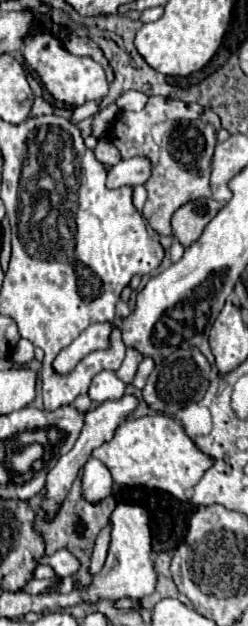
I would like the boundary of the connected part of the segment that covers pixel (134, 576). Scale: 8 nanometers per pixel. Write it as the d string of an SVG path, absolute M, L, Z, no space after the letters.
M118 504L112 514L110 514L110 548L106 562L96 574L92 586L88 590L80 588L70 594L58 594L58 592L48 592L48 610L56 608L66 608L80 604L84 600L96 602L100 598L142 598L154 592L154 582L156 582L156 570L154 564L150 562L150 552L152 552L152 538L150 538L150 528L148 528L148 514L142 506L132 506L132 504Z

